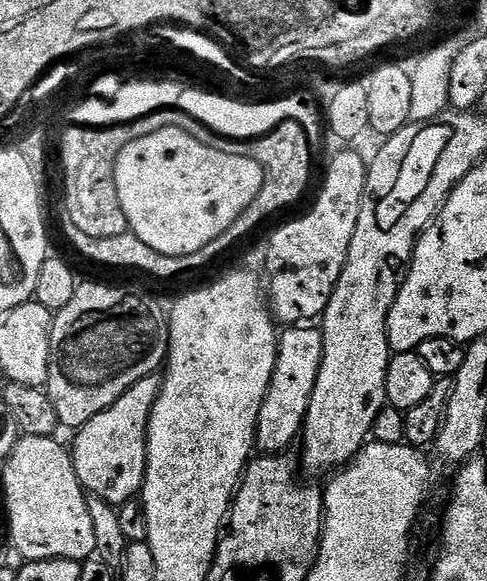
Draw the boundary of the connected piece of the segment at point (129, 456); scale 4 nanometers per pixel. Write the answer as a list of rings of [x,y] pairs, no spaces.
[[[152,376],[137,380],[118,398],[105,412],[97,412],[93,420],[89,420],[74,435],[75,443],[70,443],[69,449],[73,460],[73,472],[77,472],[77,480],[90,497],[105,500],[116,508],[132,501],[142,491],[147,467],[147,425],[153,412],[153,404],[159,395],[160,379]]]

